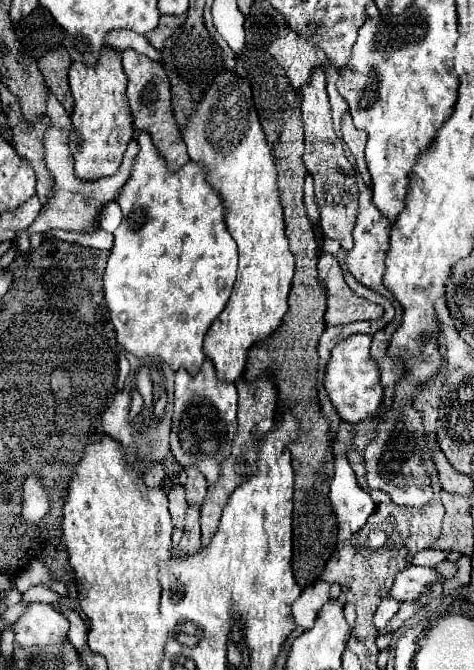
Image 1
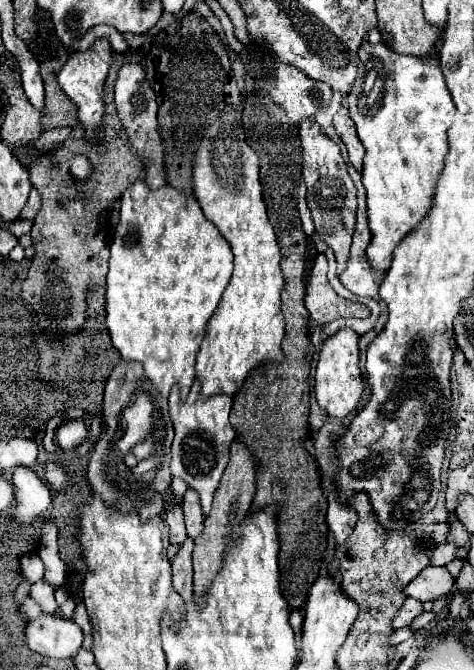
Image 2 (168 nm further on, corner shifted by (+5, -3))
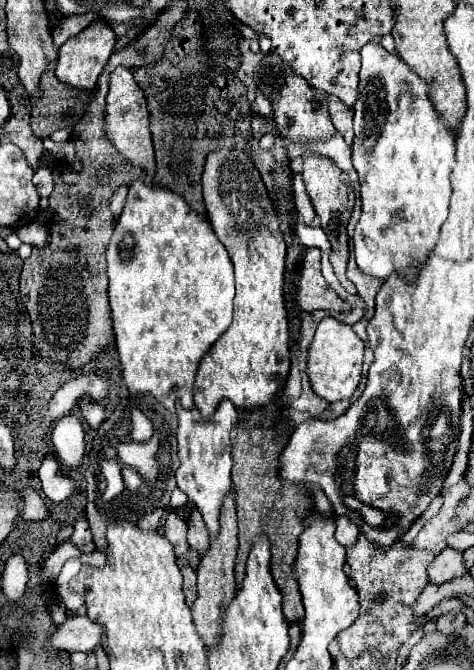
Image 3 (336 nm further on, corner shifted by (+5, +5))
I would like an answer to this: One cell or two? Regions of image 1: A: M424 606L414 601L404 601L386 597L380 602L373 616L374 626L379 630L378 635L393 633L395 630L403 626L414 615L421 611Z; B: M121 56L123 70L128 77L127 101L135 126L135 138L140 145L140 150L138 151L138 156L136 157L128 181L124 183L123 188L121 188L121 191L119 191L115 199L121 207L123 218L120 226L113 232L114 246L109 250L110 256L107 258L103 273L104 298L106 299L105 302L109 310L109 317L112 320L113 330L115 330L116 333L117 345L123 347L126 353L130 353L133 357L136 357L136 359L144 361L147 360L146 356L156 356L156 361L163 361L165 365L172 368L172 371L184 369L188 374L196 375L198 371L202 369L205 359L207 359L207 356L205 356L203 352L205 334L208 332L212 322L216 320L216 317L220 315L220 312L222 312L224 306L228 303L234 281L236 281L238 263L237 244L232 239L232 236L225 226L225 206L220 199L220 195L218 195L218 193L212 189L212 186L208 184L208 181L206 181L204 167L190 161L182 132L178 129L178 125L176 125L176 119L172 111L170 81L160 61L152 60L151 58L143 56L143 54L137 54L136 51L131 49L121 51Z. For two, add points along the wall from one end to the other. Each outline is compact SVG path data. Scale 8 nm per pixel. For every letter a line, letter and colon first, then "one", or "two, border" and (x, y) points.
A: two, border (403, 603), (391, 618), (379, 631)
B: two, border (136, 133), (143, 131), (150, 136), (171, 172), (189, 161)

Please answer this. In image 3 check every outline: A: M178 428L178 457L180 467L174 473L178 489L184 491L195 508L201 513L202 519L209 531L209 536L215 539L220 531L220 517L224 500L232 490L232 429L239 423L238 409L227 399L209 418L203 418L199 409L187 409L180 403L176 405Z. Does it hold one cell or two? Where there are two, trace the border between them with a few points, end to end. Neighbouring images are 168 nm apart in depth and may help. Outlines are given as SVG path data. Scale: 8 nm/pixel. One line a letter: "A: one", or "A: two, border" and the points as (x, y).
A: one

